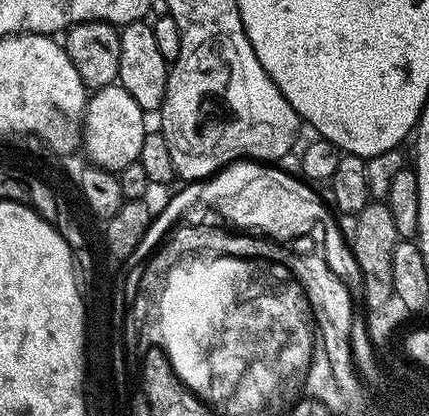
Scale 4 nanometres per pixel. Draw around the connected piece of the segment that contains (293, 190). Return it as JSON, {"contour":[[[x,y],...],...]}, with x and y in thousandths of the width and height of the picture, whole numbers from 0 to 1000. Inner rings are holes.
{"contour":[[[564,385],[541,389],[536,399],[524,399],[508,409],[487,428],[457,430],[443,435],[413,469],[406,471],[373,507],[364,507],[357,536],[343,548],[343,558],[333,567],[333,577],[324,577],[324,596],[315,596],[308,627],[324,635],[336,632],[375,591],[380,575],[401,555],[417,531],[436,514],[464,514],[471,505],[499,505],[506,514],[517,514],[527,524],[531,541],[543,548],[559,548],[571,558],[597,558],[601,565],[615,567],[627,577],[648,577],[662,563],[674,567],[690,565],[727,565],[732,555],[746,558],[755,543],[767,543],[767,531],[781,522],[774,502],[758,498],[751,469],[718,435],[704,433],[690,416],[671,418],[664,409],[643,409],[648,401],[636,394],[620,394],[597,385]],[[515,428],[534,428],[534,447],[524,447],[524,457],[506,457],[506,438],[515,438]]]}

